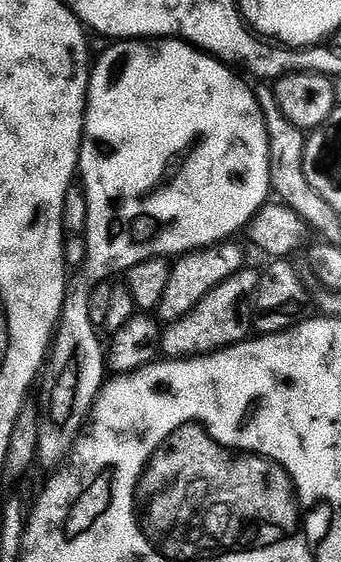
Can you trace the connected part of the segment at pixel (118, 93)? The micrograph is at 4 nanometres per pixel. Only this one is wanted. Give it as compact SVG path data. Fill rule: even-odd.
M121 39L113 45L101 58L96 58L89 74L89 97L85 100L85 135L81 138L81 163L79 181L85 190L87 199L87 223L83 230L85 237L86 261L81 265L81 278L77 285L70 284L65 290L65 307L61 310L61 320L55 330L55 340L51 345L51 356L40 382L41 393L39 403L51 405L93 405L101 394L101 387L107 380L107 349L97 338L98 330L91 323L88 315L90 286L112 282L112 277L128 274L139 263L147 259L164 257L176 259L197 249L205 249L208 245L220 245L228 242L232 233L241 233L249 222L270 200L269 183L269 140L267 127L263 119L263 111L257 102L256 92L248 89L234 70L216 57L201 52L195 45L180 39Z

